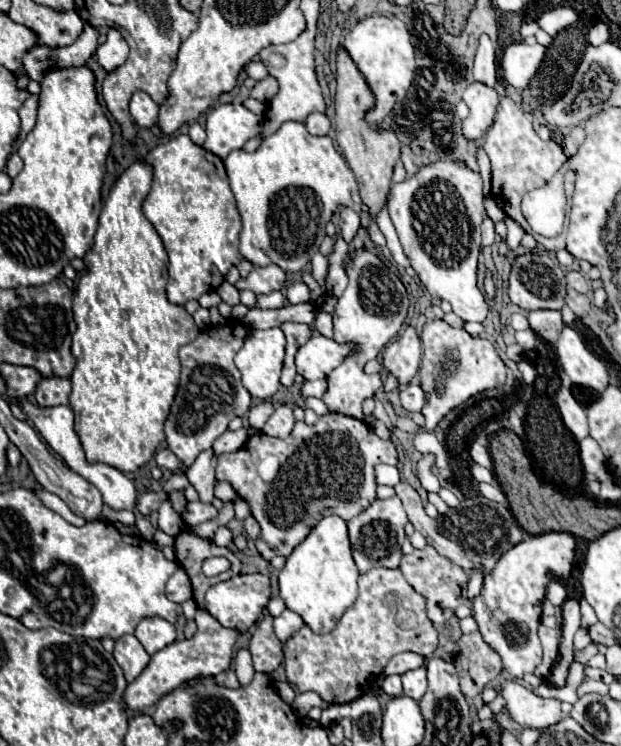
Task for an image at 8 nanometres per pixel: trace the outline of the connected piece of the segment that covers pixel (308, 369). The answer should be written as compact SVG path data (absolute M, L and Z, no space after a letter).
M311 336L297 352L295 364L297 372L305 380L317 380L327 378L333 368L337 368L351 352L355 352L357 346L353 342L339 344L333 338L325 336Z

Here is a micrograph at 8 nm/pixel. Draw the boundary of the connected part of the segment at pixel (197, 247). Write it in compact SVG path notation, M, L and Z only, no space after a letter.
M177 134L165 140L163 144L157 144L143 156L143 162L153 168L153 184L143 200L143 214L155 226L169 256L169 282L167 282L169 302L183 306L187 300L201 298L203 292L217 290L225 280L229 268L237 266L243 260L237 250L241 216L237 210L235 196L229 188L229 178L225 174L221 158L193 144L187 134Z

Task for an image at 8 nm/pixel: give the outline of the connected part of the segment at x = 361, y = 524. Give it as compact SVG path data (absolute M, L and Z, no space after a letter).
M397 496L389 500L375 500L367 510L363 510L359 516L355 516L349 522L349 540L351 540L353 560L361 574L377 566L399 568L401 544L405 540L405 532L403 532L405 524L407 524L407 514Z

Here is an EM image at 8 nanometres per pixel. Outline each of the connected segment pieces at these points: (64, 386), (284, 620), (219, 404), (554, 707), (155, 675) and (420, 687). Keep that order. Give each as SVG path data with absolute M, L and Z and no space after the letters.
M51 376L51 378L43 378L37 384L35 398L37 398L39 406L57 406L57 404L67 404L69 394L71 394L69 378Z
M285 610L281 616L275 618L275 636L281 642L287 642L295 632L301 630L301 626L303 626L301 616L291 612L291 610Z
M235 320L221 328L209 328L201 332L197 340L181 346L179 350L183 372L175 404L165 422L165 436L169 450L173 450L187 468L201 450L211 448L215 438L227 430L227 424L235 416L245 416L251 406L251 394L241 384L241 374L233 364L235 350L243 346L247 336L249 328Z
M507 682L501 690L505 706L515 722L523 728L543 730L557 724L563 718L561 702L557 698L541 698L533 690L521 686L519 682Z
M197 610L195 615L197 625L197 634L191 640L183 640L183 642L173 642L169 646L165 646L163 650L159 650L157 654L151 656L149 666L143 670L143 674L131 682L125 690L125 704L131 710L145 710L147 706L157 704L165 694L173 692L175 688L183 686L187 680L197 678L197 676L215 676L223 670L229 668L231 664L231 648L239 638L237 630L229 630L223 628L213 616L209 616L203 610Z
M415 668L415 670L401 674L401 682L403 682L403 694L413 700L419 700L427 690L425 668Z

